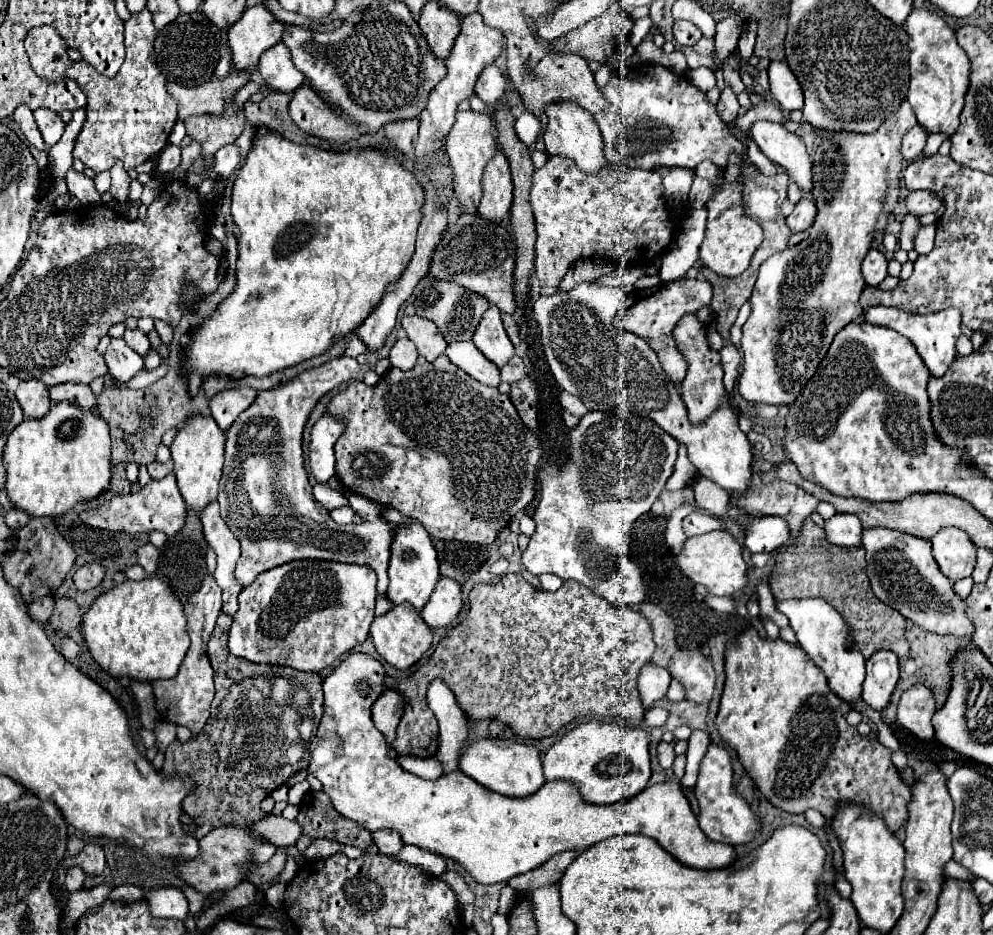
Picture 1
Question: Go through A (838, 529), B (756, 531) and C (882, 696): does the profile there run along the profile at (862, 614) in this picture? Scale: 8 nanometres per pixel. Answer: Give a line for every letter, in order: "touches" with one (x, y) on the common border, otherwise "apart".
A: touches (838, 544)
B: touches (784, 545)
C: touches (886, 650)

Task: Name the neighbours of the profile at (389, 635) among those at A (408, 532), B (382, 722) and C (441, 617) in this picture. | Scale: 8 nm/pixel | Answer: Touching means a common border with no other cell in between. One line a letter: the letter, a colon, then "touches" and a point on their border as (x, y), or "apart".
A: touches (410, 604)
B: apart
C: touches (424, 620)

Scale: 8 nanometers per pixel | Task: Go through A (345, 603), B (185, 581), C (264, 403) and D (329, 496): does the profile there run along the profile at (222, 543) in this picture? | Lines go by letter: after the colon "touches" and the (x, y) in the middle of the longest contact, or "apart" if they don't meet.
A: touches (237, 602)
B: touches (202, 530)
C: touches (236, 538)
D: apart

